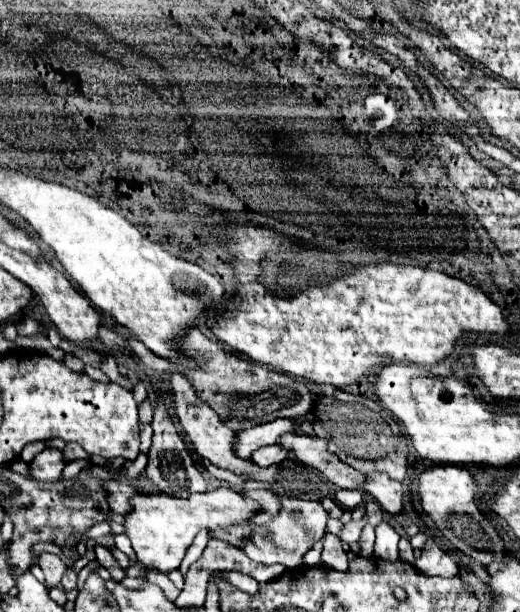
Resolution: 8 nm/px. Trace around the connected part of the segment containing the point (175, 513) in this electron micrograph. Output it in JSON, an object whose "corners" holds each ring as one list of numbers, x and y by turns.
{"corners":[[225,487,205,493,193,493,187,499,169,497,163,493,137,495,131,501,131,507,133,511,125,517,123,527,137,553,137,561,141,561,147,569,155,569,161,573,171,573,179,569,191,541,201,529,215,531,225,525,237,525,239,521,251,521,251,517,261,511,257,501]]}

